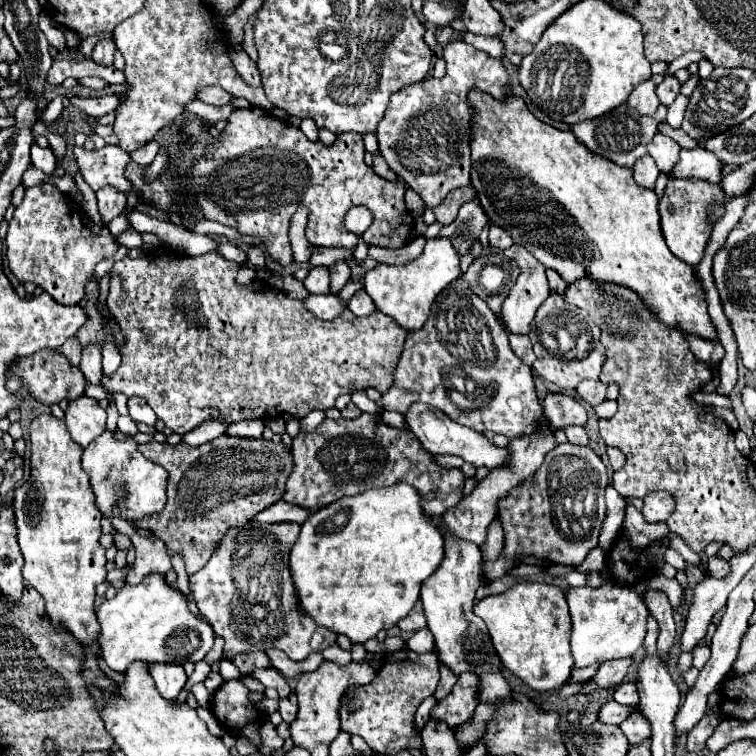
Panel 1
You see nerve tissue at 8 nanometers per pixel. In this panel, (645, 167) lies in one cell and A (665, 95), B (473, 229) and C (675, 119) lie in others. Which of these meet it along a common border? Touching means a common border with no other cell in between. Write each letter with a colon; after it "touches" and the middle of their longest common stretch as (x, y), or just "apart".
A: apart
B: apart
C: apart

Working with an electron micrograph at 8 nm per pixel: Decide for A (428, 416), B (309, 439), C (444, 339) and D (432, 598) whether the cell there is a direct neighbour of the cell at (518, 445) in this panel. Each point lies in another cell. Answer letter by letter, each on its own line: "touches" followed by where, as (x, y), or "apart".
A: touches (504, 462)
B: touches (451, 507)
C: touches (531, 433)
D: touches (461, 539)

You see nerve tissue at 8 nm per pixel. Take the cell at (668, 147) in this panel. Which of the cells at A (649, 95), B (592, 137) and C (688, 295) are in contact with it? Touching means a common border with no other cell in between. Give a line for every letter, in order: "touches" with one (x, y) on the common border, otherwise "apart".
A: apart
B: touches (649, 141)
C: apart

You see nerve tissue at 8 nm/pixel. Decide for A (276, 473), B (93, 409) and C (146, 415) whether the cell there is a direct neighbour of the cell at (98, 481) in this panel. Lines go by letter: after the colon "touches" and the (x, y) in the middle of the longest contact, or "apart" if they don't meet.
A: touches (166, 486)
B: touches (94, 440)
C: apart

